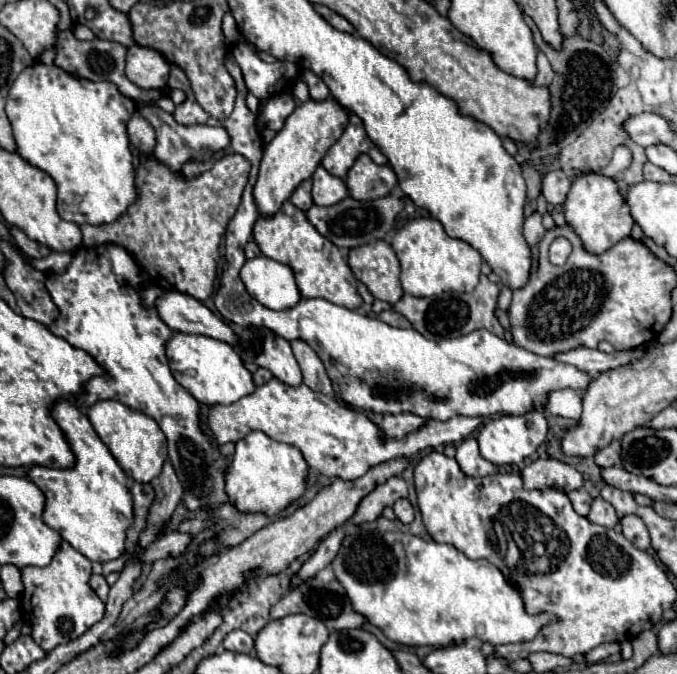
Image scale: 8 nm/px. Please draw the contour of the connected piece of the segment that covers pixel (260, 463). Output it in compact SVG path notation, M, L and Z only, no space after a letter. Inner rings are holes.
M249 432L235 442L235 452L225 472L225 492L239 512L265 512L273 516L305 492L305 478L307 462L297 448L277 442L263 432Z

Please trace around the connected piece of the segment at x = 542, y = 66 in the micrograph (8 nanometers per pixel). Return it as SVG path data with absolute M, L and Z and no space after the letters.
M539 52L539 54L537 54L537 76L535 76L535 86L547 86L547 84L551 84L553 76L555 76L555 74L553 74L553 70L551 70L549 60L545 58L543 52Z

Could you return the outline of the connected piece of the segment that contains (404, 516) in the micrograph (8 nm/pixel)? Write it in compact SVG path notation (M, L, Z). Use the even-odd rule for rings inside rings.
M407 498L397 500L397 502L395 502L395 506L393 506L393 510L395 510L395 516L397 516L403 524L413 522L413 506L409 504L409 500L407 500Z

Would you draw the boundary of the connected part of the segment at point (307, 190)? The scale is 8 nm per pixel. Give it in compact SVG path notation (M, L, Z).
M311 180L301 182L301 184L295 188L295 192L291 194L289 200L291 200L299 210L307 212L309 206L313 206L313 198L311 198Z

